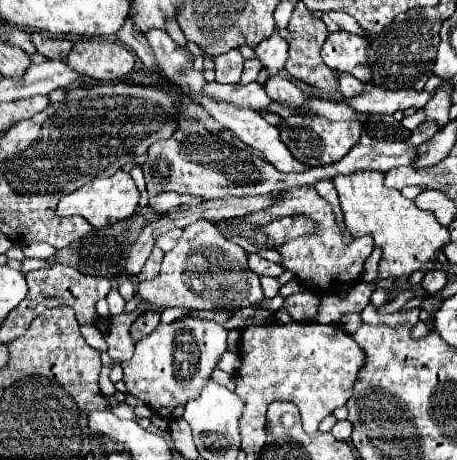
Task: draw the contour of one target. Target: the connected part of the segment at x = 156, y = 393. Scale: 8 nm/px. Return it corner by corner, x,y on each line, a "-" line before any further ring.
193,312
171,324
159,324
135,344
133,358
121,362
125,374
123,382
135,398
143,400
159,416
175,420
183,414
187,400
201,392
203,382
211,376
217,360
227,350
227,334
221,324

